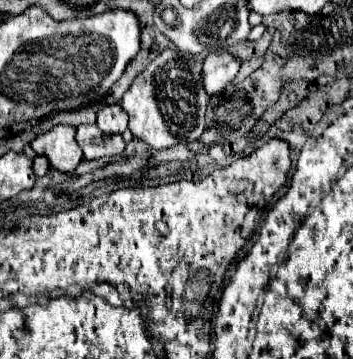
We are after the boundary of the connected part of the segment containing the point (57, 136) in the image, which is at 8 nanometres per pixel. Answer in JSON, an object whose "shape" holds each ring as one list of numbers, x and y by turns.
{"shape":[[54,126,50,132,38,134,30,146,36,154,42,154,50,160,52,168,60,172,72,172,82,160,82,148,74,138,74,126]]}

